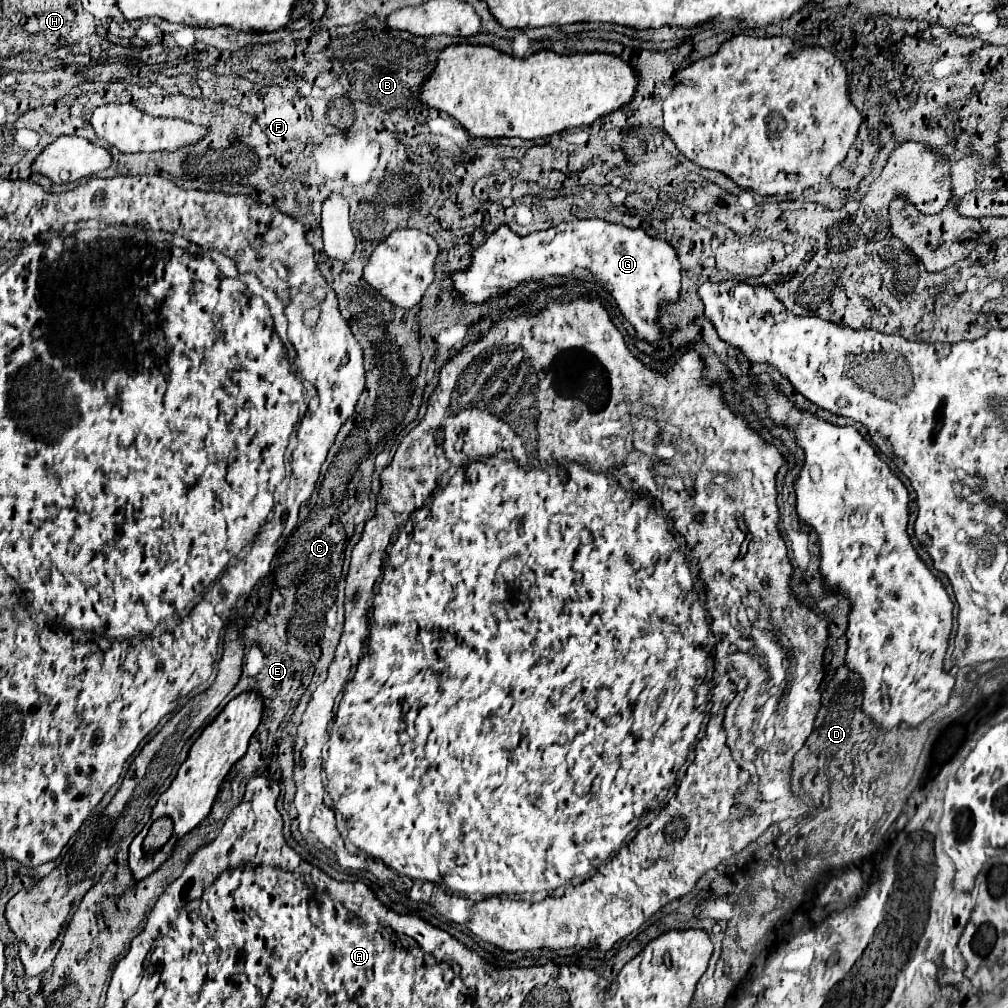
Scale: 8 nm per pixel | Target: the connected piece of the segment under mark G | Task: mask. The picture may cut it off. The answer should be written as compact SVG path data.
M576 219L570 223L560 223L556 227L520 237L508 225L500 225L492 235L484 237L484 241L472 249L470 267L450 273L450 279L452 279L452 293L464 295L466 303L482 305L508 295L512 289L528 281L542 281L546 277L572 277L572 279L584 281L588 275L592 275L598 283L604 283L606 291L614 297L626 321L630 321L632 327L636 329L638 339L660 349L662 345L660 341L670 339L674 335L672 331L668 333L660 327L658 317L660 317L662 303L674 305L680 301L680 279L682 279L680 261L678 261L676 249L668 241L650 237L642 229L630 229L630 227L614 225L602 219Z

